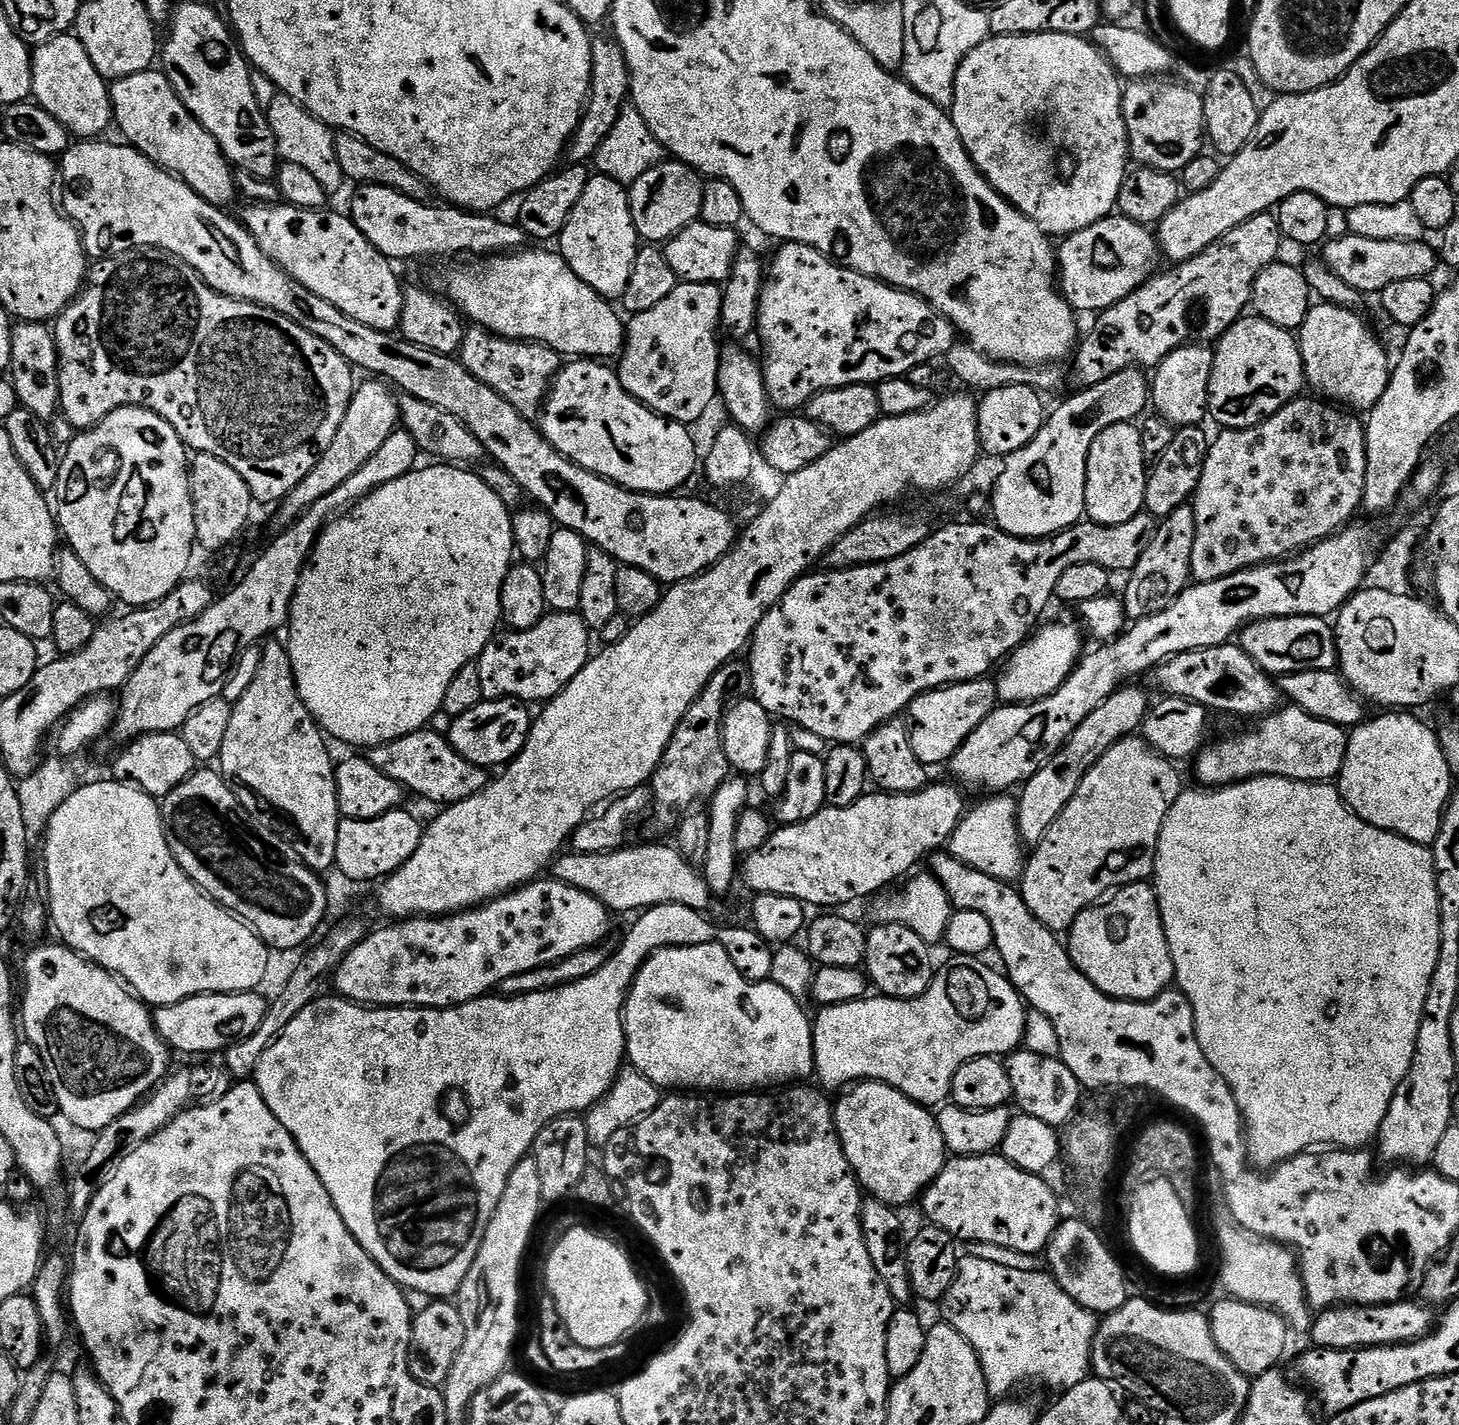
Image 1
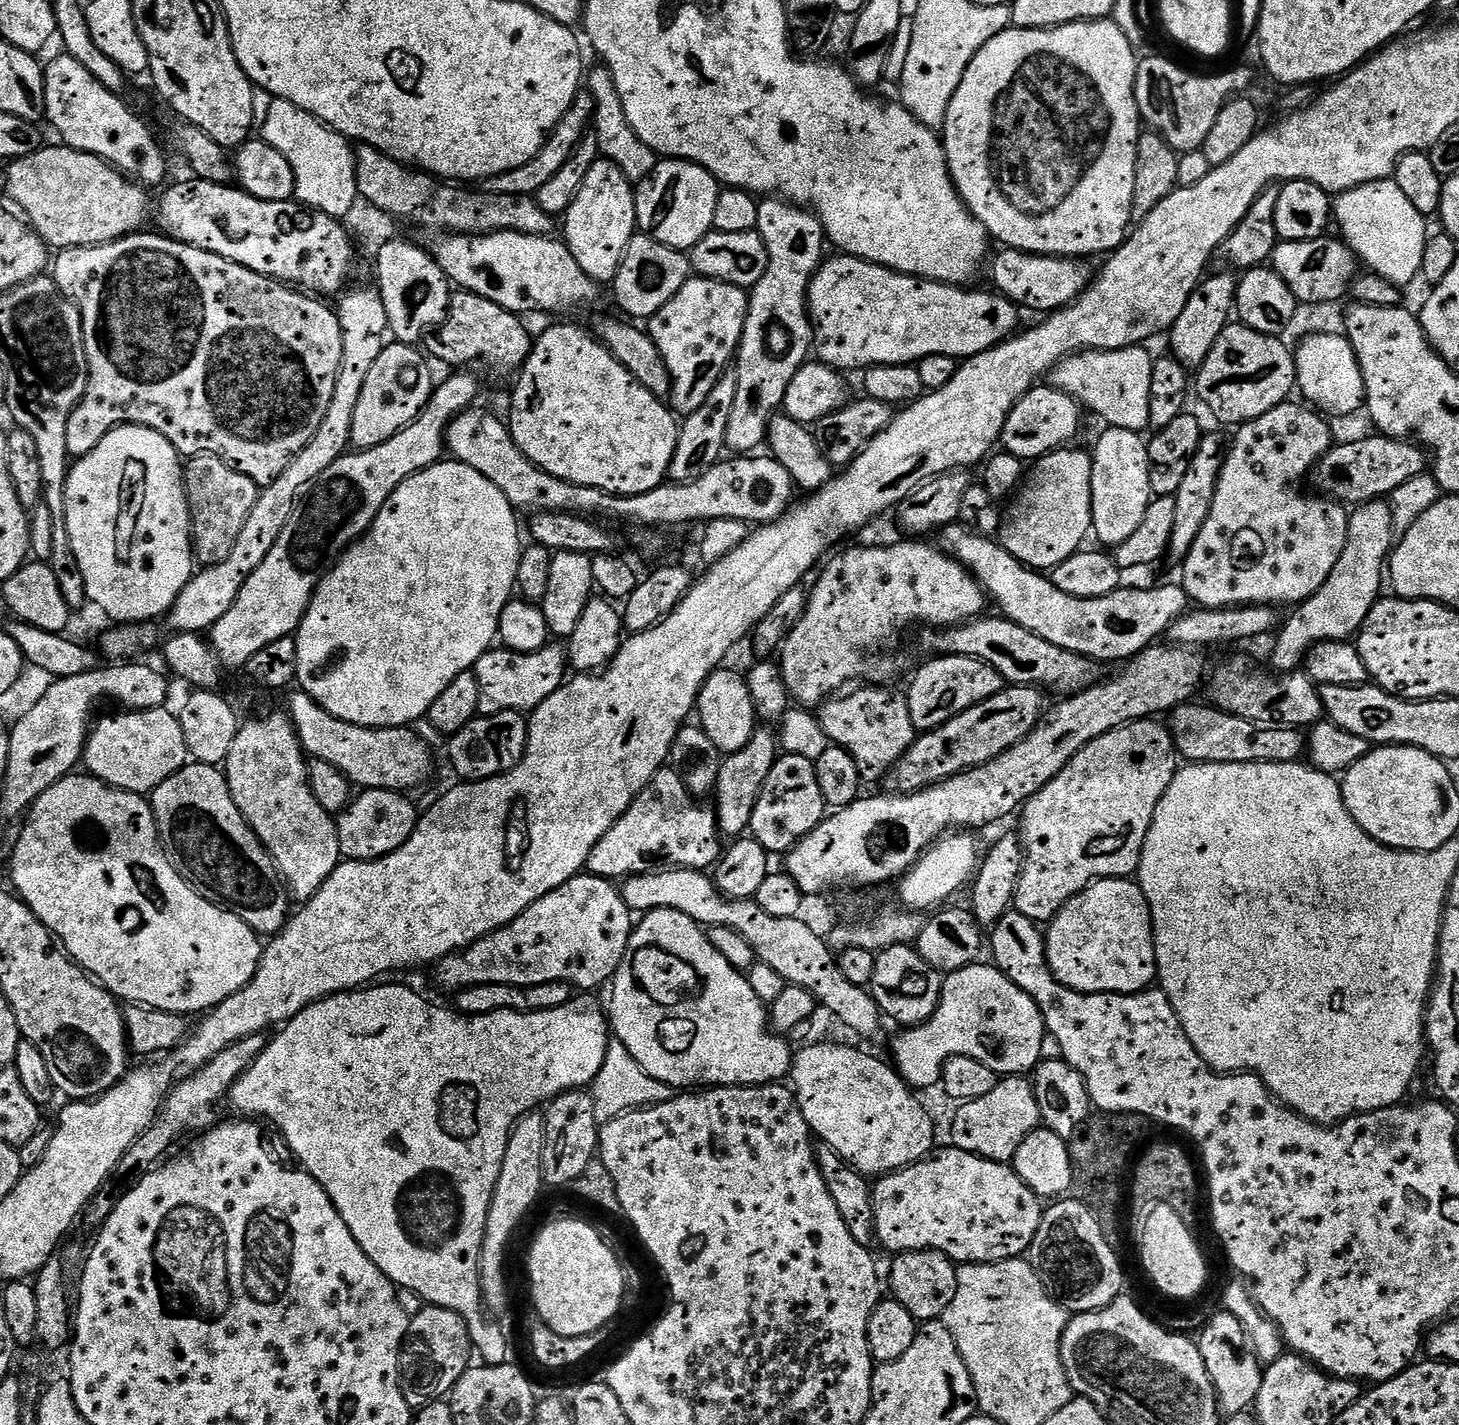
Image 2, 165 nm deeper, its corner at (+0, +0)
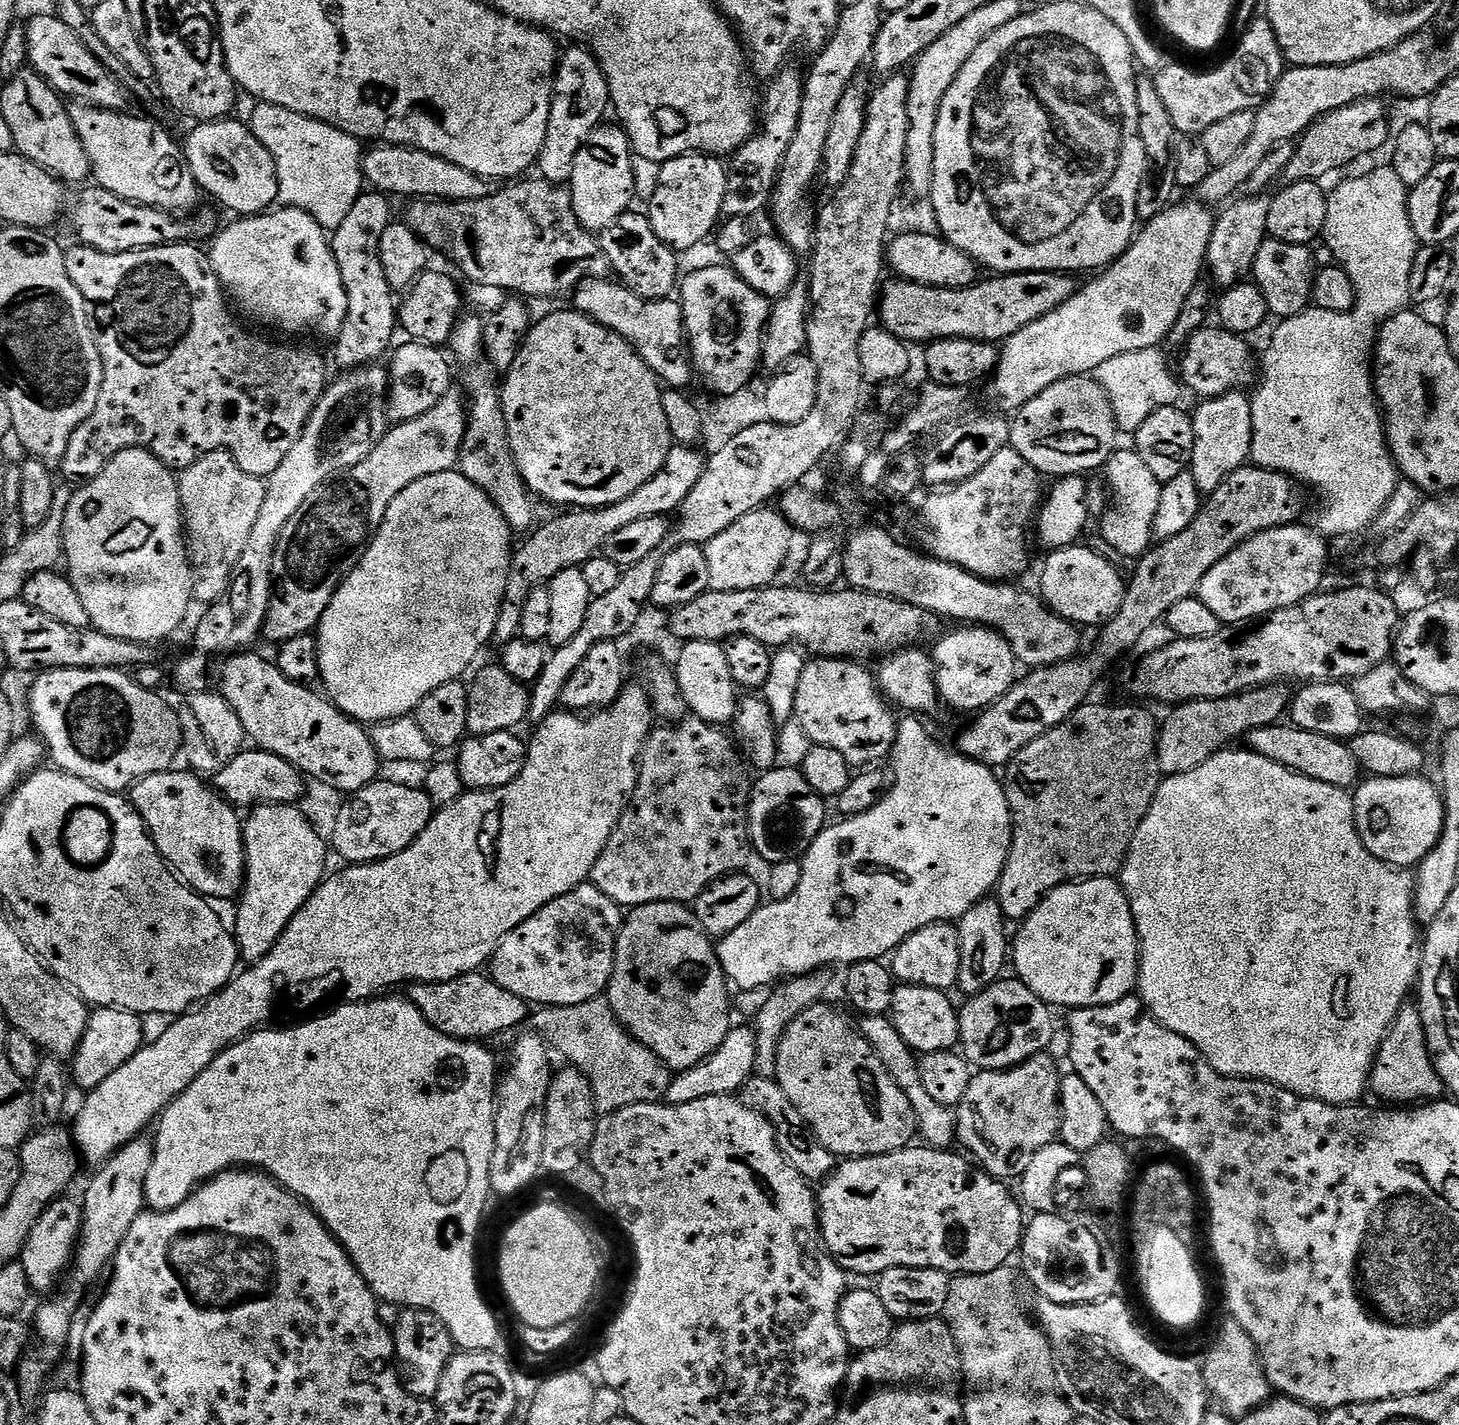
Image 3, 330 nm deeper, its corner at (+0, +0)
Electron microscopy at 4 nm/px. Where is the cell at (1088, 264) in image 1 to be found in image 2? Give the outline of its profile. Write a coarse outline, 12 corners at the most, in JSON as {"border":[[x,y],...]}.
{"border":[[1001,247],[991,287],[1021,309],[1051,314],[1079,298],[1079,259]]}

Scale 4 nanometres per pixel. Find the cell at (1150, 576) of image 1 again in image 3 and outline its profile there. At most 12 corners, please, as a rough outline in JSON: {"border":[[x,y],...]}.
{"border":[[1243,391],[1191,413],[1190,471],[1210,494],[1249,463],[1252,402]]}

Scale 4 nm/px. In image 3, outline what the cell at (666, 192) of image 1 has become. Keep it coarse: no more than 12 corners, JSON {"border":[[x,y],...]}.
{"border":[[718,156],[660,165],[646,215],[677,250],[722,220],[728,170]]}

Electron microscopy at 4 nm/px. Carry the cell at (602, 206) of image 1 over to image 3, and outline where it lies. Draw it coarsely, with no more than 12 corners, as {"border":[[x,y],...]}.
{"border":[[623,127],[596,128],[574,158],[574,214],[599,234],[634,204]]}

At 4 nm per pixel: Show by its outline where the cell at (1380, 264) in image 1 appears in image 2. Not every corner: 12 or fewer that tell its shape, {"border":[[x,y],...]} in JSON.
{"border":[[1343,239],[1280,240],[1270,267],[1304,304],[1349,295]]}

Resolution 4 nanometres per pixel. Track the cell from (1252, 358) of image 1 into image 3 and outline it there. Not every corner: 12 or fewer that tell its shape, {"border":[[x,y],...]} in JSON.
{"border":[[1200,328],[1182,348],[1183,383],[1200,398],[1251,385],[1245,337]]}

